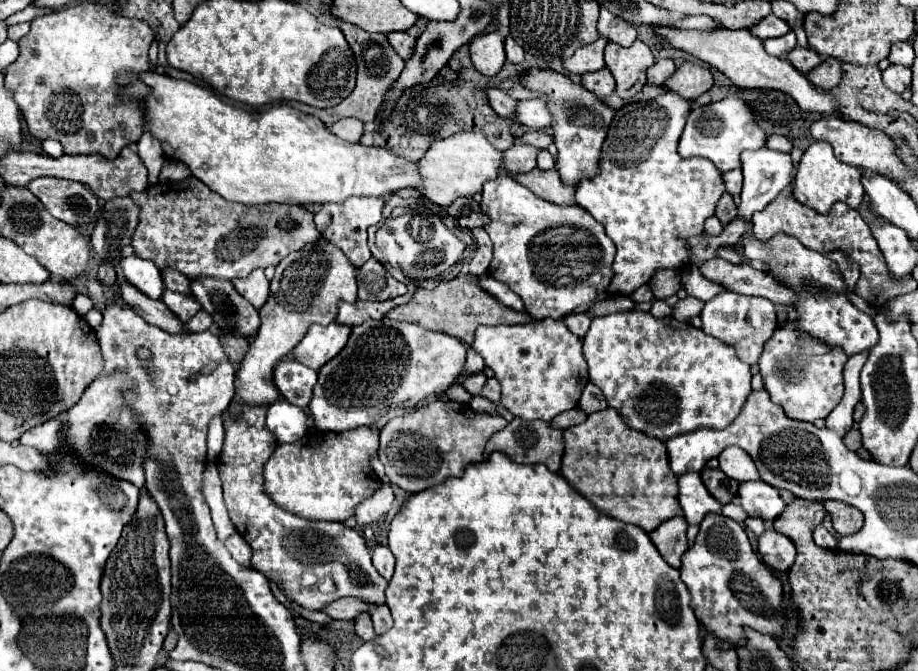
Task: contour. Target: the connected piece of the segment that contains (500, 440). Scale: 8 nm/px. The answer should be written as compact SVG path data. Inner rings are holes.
M515 417L507 429L501 429L497 433L493 433L485 445L485 459L493 453L493 451L499 451L499 453L505 453L511 461L515 463L529 463L529 465L535 465L535 463L543 463L549 467L549 471L553 473L559 473L559 467L561 467L561 455L563 455L563 439L561 439L561 429L553 429L549 427L549 423L545 421L525 421L525 419L519 419Z

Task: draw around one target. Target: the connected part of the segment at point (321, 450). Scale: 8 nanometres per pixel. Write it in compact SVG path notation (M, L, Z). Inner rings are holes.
M359 427L341 433L328 432L327 437L319 434L305 436L305 441L295 441L291 444L279 444L263 467L265 477L265 493L281 507L293 515L311 521L345 521L353 515L353 507L369 497L377 489L377 475L369 465L369 457L377 453L379 447L379 433L371 427Z

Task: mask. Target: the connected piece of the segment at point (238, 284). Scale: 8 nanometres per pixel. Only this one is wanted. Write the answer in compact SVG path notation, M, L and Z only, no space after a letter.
M255 269L249 277L233 281L239 295L243 295L255 309L261 309L269 297L269 281L261 269Z

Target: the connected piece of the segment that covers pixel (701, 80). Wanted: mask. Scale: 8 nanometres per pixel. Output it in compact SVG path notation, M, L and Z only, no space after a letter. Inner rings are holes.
M683 63L673 77L669 77L663 87L667 91L673 91L677 95L681 95L687 101L697 99L699 95L703 95L705 91L709 91L713 85L713 77L711 71L697 65L697 63Z

